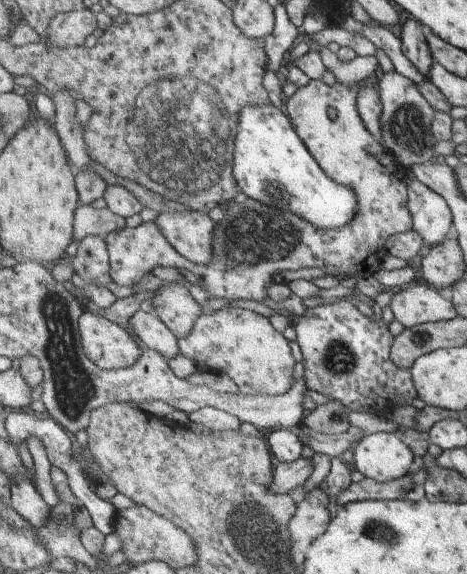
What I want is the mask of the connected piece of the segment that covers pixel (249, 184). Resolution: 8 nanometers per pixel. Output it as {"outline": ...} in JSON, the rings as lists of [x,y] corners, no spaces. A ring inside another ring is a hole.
{"outline":[[[245,107],[234,141],[233,173],[247,197],[291,211],[321,229],[341,229],[359,213],[359,199],[347,185],[331,179],[297,133],[285,108]]]}

